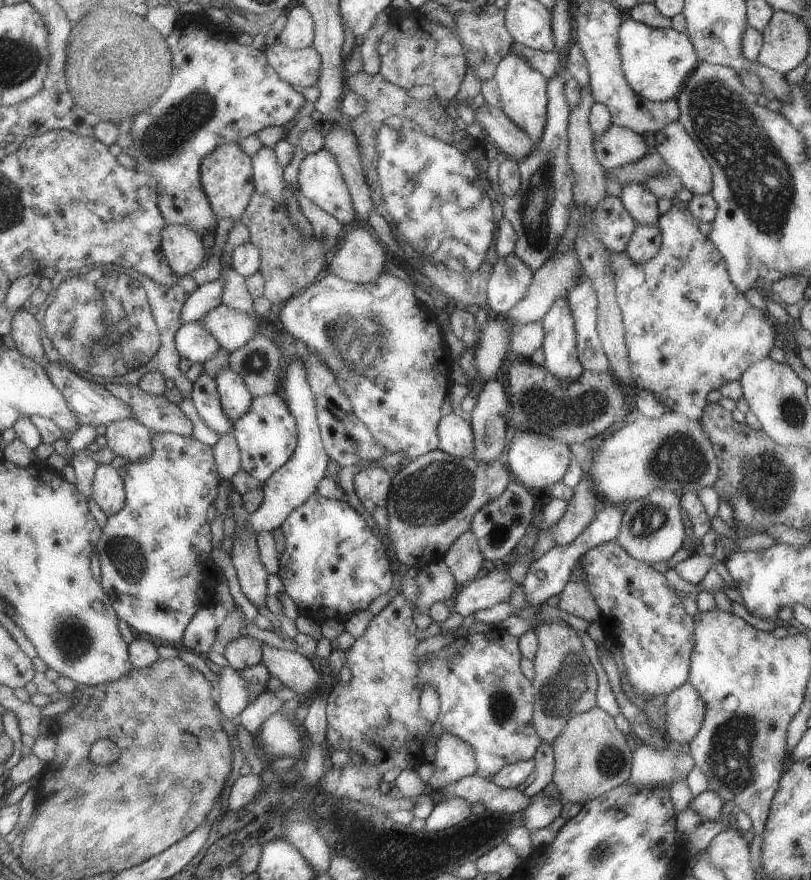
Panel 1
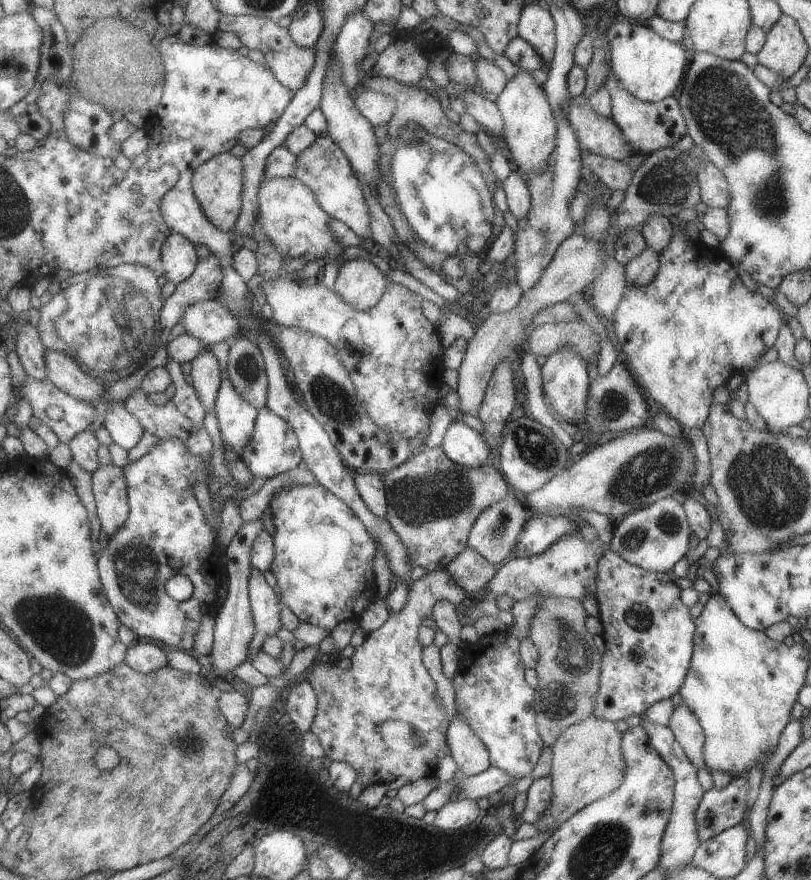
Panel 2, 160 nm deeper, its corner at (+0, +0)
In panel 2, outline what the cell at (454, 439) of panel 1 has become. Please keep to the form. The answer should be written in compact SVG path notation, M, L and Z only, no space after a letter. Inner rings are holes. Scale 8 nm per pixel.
M457 417L446 428L440 447L446 457L456 465L477 468L491 463L491 449L482 434Z

